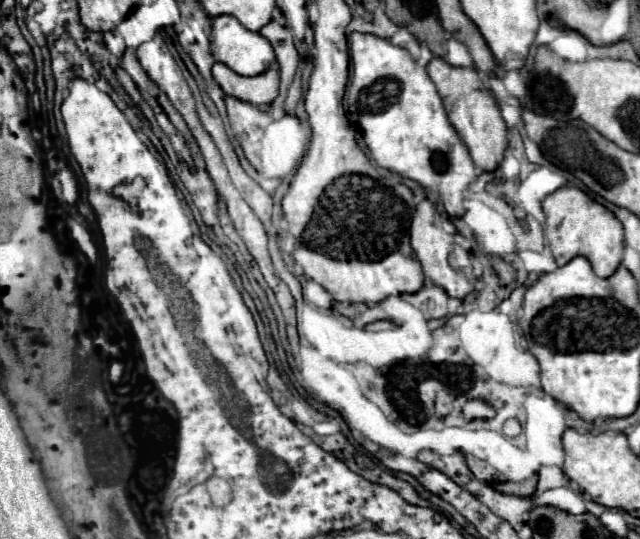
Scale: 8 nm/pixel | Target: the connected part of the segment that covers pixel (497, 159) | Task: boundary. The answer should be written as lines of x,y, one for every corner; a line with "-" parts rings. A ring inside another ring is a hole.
432,58
426,68
428,68
432,82
438,88
438,94
444,102
450,124
456,128
458,136
466,144
466,148
474,160
474,166
484,172
496,170
498,164
502,162
504,150
508,146
508,128
500,114
496,100
484,88
478,72
474,68
456,68
452,64
444,62
442,58

